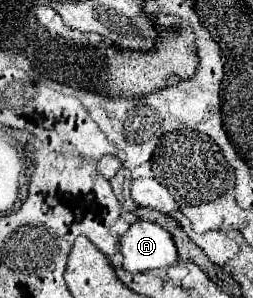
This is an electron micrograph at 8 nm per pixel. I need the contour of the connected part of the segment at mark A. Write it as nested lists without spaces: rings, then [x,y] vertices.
[[[137,220],[119,240],[119,250],[123,254],[123,270],[145,272],[155,268],[165,268],[177,262],[177,248],[171,234],[147,220]]]

